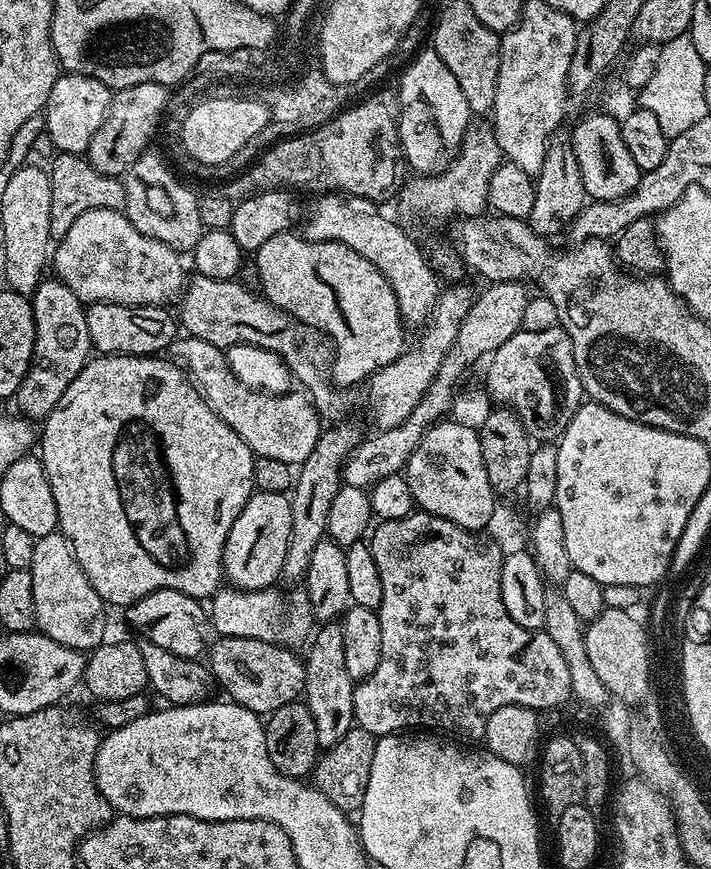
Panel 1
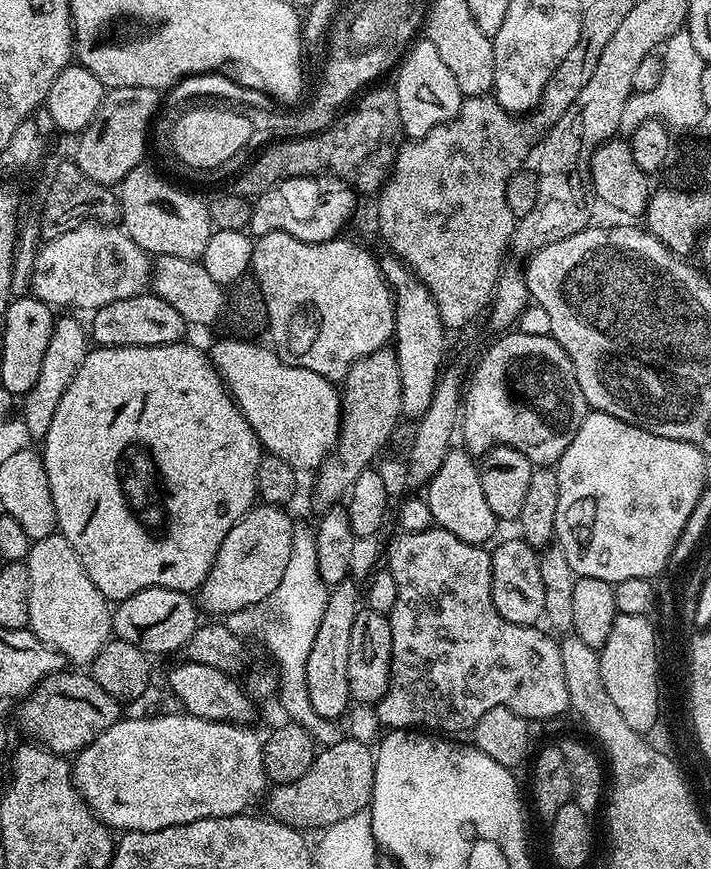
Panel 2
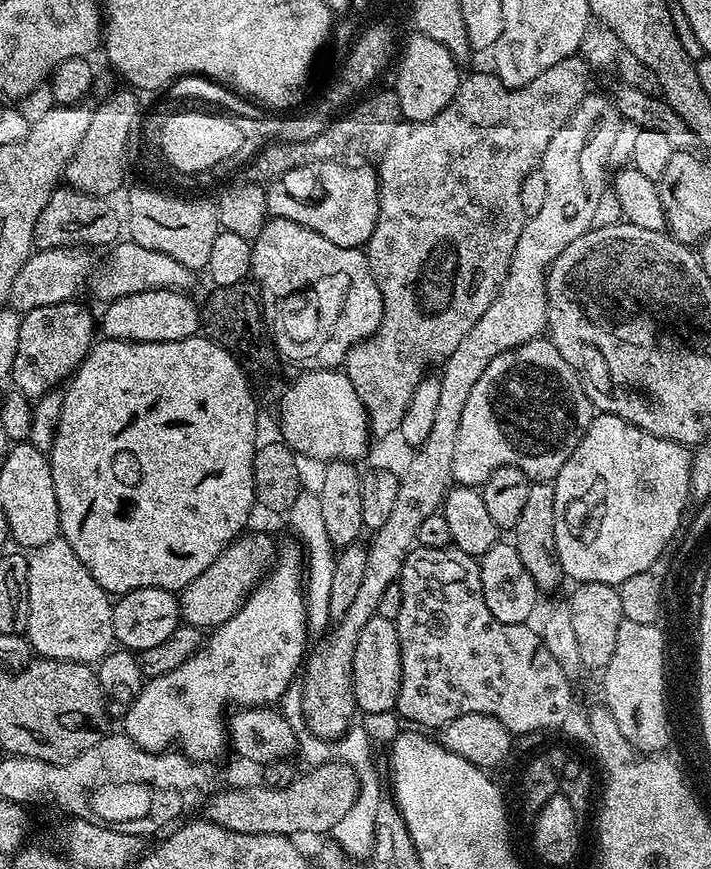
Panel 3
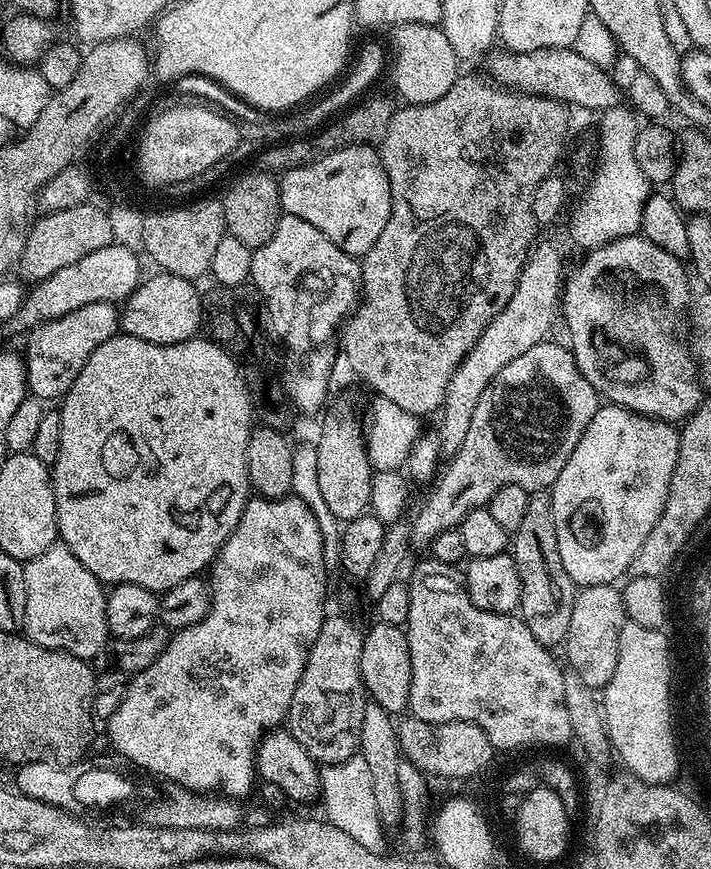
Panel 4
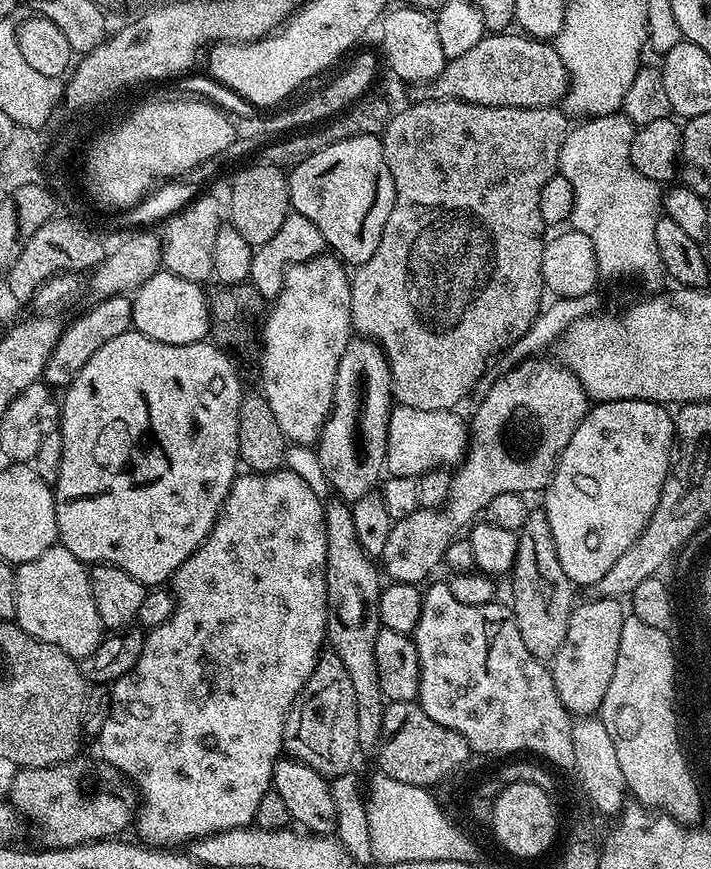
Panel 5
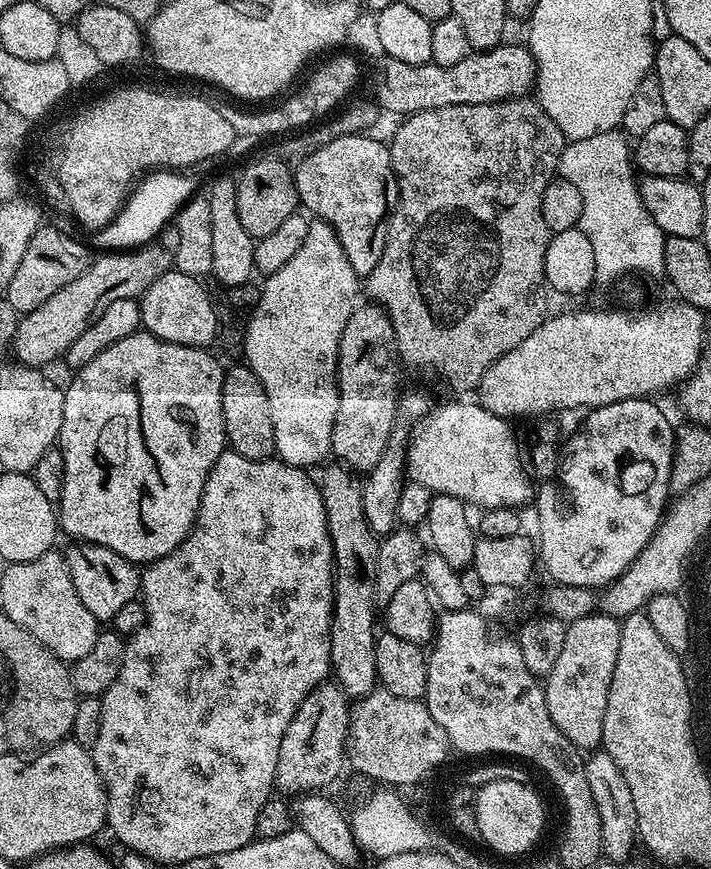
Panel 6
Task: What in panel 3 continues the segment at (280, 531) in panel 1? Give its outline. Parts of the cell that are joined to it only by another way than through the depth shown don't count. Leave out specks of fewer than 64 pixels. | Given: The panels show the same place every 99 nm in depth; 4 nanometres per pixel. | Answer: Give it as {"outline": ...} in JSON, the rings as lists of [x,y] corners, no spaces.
{"outline":[[[251,532],[237,536],[225,552],[218,554],[218,558],[210,562],[198,578],[194,578],[194,582],[180,589],[178,599],[183,623],[211,630],[234,618],[234,614],[244,605],[244,599],[252,593],[254,585],[269,571],[274,556],[271,538],[264,532]]]}

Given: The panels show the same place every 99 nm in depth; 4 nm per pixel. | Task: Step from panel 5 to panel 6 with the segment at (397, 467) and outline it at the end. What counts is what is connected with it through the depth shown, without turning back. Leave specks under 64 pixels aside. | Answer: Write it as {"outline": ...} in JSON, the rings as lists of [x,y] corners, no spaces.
{"outline":[[[478,402],[433,407],[411,429],[406,445],[407,479],[426,486],[435,495],[453,496],[468,506],[477,504],[480,510],[523,509],[523,504],[534,496],[533,477],[525,461],[520,461],[520,444],[508,424],[511,423],[505,417],[488,412]]]}

